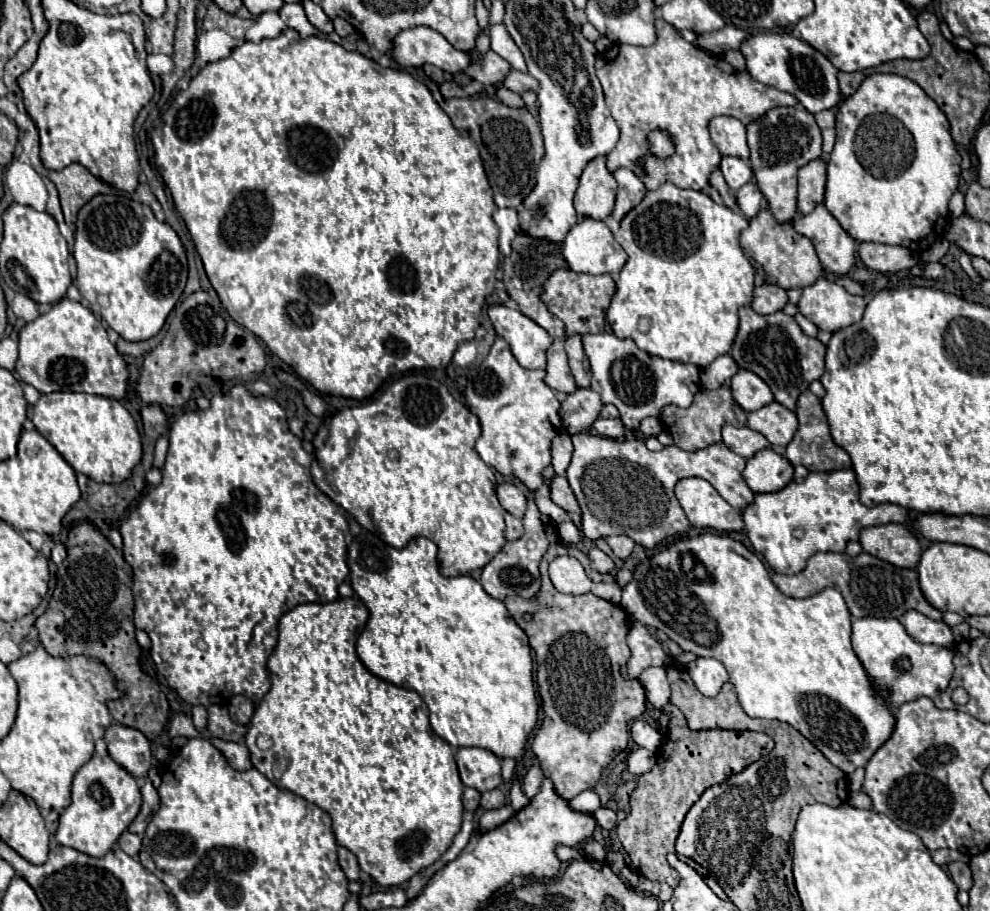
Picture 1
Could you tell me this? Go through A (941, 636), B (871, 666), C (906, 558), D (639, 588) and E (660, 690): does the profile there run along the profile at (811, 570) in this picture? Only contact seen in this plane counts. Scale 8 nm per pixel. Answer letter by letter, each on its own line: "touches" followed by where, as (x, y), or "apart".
A: touches (921, 614)
B: touches (875, 616)
C: touches (887, 561)
D: touches (813, 594)
E: apart

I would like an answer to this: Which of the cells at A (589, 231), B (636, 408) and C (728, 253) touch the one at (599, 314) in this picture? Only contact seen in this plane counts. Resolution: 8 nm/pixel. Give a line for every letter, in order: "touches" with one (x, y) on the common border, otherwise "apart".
A: touches (590, 274)
B: touches (595, 333)
C: touches (609, 303)

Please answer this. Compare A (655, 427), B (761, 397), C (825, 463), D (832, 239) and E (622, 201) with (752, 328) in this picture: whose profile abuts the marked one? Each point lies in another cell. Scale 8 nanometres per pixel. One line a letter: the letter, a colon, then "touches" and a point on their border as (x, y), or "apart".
A: apart
B: touches (761, 378)
C: touches (798, 396)
D: apart
E: apart

